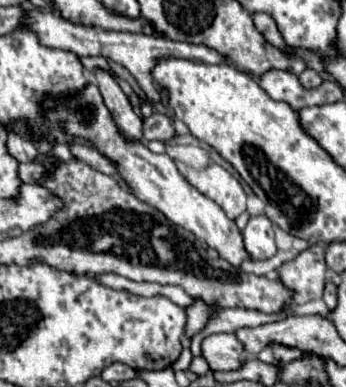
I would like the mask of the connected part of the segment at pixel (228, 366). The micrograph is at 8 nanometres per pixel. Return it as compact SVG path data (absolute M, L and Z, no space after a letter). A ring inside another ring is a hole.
M230 333L208 335L202 341L202 357L208 361L212 371L232 371L242 365L244 347Z

